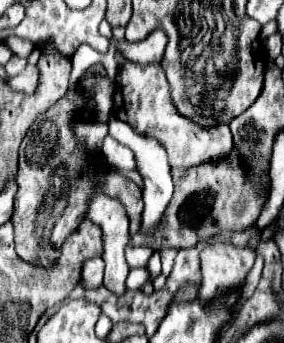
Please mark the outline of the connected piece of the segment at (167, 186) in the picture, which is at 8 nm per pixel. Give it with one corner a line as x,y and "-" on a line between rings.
110,118
108,120
108,134
114,136
118,142
126,144
128,148
132,148
132,152
136,154
136,160
138,160
138,170
144,178
144,212
142,212
142,222
140,222
140,232
144,236
148,236
160,222
170,198
172,198
172,190
174,190
174,184
172,184
172,176
170,176
170,166
168,166
168,160
166,160
166,152
164,148
158,144
158,140
154,138
146,138
138,132
134,132
126,122
118,120
118,118

